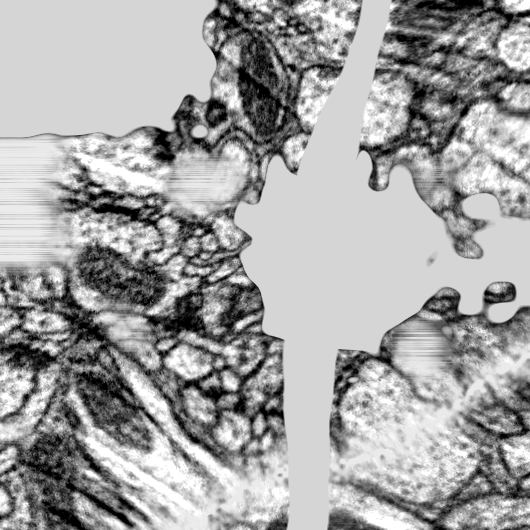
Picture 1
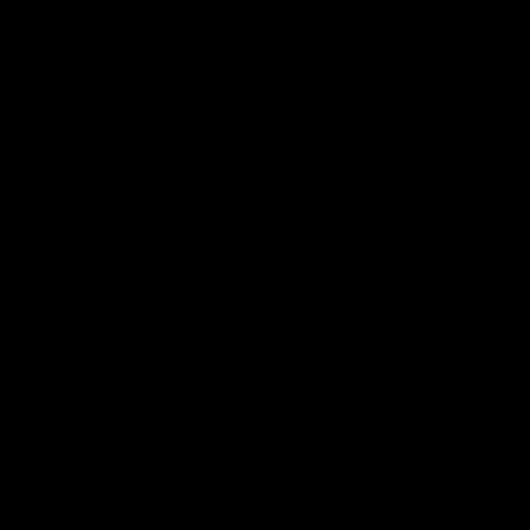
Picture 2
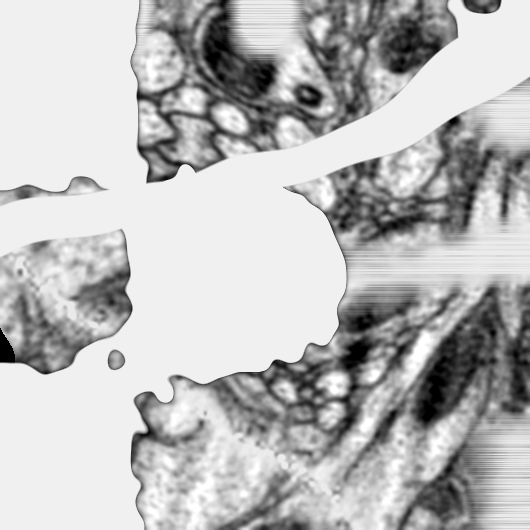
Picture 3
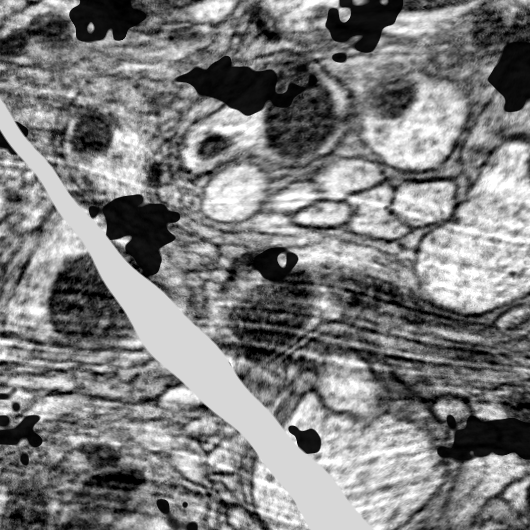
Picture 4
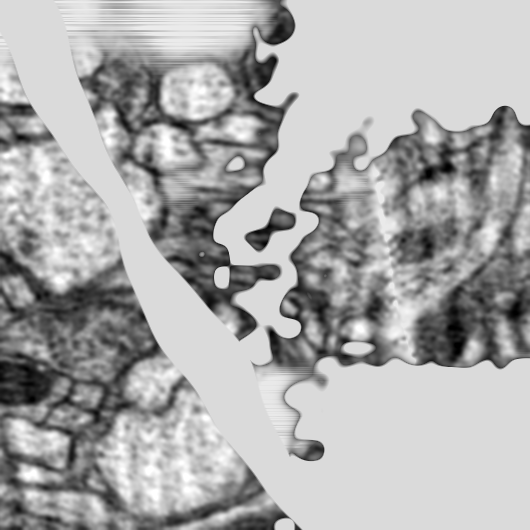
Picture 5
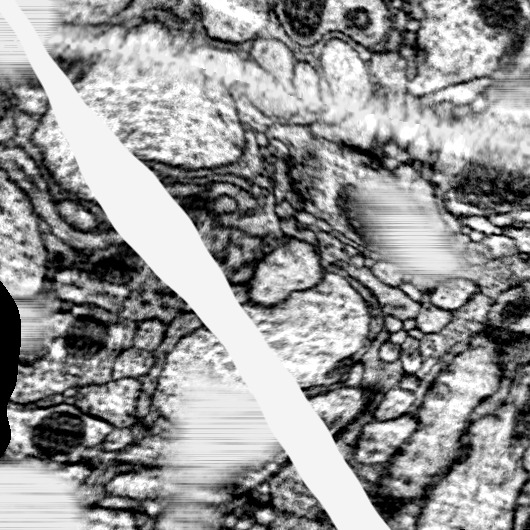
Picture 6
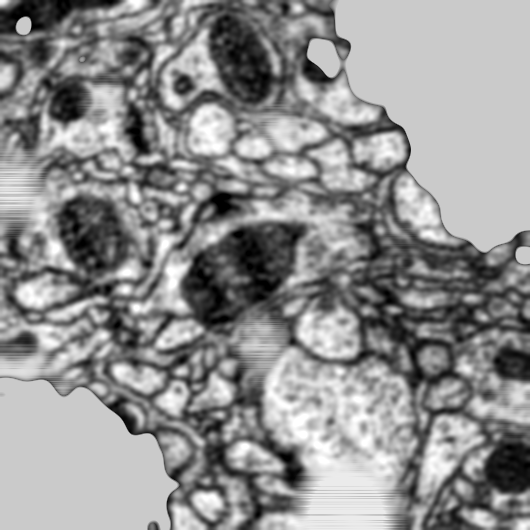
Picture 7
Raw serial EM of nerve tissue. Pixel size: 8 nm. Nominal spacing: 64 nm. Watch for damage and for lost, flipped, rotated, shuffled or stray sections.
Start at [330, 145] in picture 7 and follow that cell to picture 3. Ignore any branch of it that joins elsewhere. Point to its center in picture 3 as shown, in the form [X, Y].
[196, 150]

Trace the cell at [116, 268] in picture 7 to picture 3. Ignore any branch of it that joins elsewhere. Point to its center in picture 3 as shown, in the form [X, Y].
[358, 309]

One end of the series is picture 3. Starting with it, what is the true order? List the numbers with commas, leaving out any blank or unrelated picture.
3, 5, 1, 6, 4, 7

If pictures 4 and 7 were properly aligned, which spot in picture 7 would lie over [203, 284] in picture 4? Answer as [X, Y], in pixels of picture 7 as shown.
[166, 238]

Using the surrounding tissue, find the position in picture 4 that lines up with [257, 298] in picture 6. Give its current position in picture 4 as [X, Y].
[378, 414]

